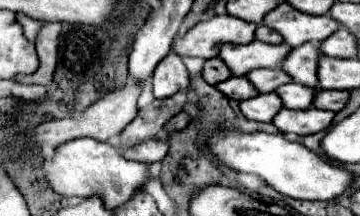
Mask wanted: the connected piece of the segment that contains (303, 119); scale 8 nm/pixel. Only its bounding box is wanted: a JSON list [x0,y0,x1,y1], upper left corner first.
[273,108,333,134]

